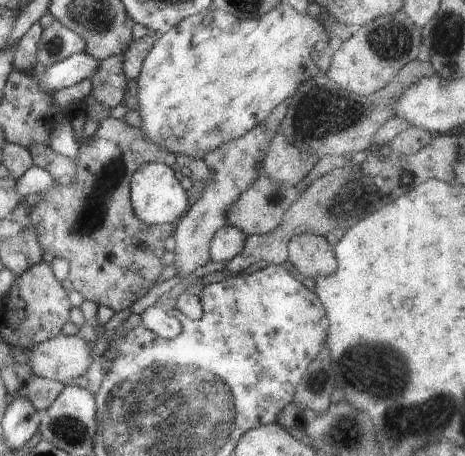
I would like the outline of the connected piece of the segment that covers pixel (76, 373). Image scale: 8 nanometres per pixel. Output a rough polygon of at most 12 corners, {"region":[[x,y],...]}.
{"region":[[58,334],[30,350],[36,376],[83,382],[93,342]]}

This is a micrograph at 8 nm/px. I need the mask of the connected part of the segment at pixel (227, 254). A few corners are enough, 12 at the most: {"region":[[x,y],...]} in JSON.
{"region":[[232,224],[210,242],[210,261],[226,262],[242,252],[246,238]]}

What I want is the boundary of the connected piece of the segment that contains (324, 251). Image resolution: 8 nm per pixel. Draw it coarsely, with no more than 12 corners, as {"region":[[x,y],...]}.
{"region":[[304,233],[288,242],[288,259],[302,276],[334,272],[325,236]]}

